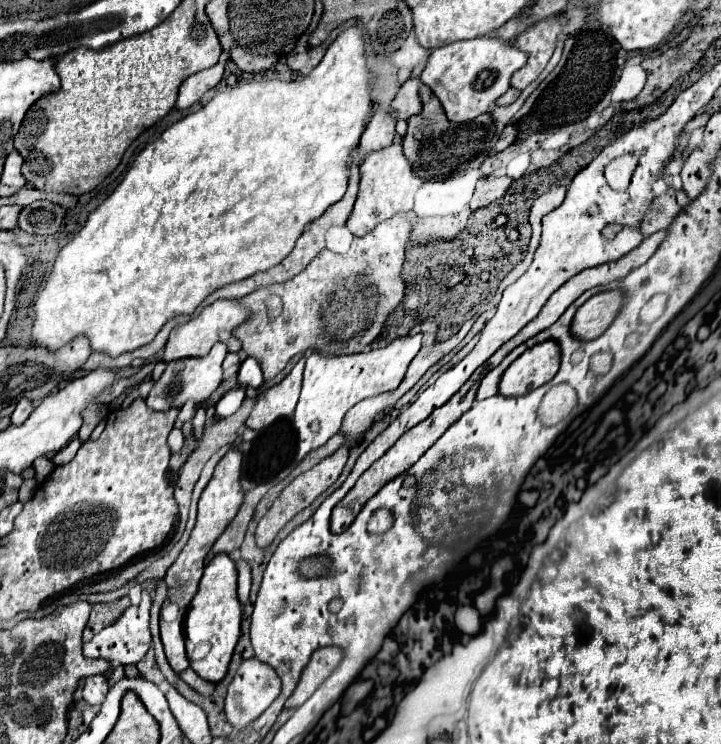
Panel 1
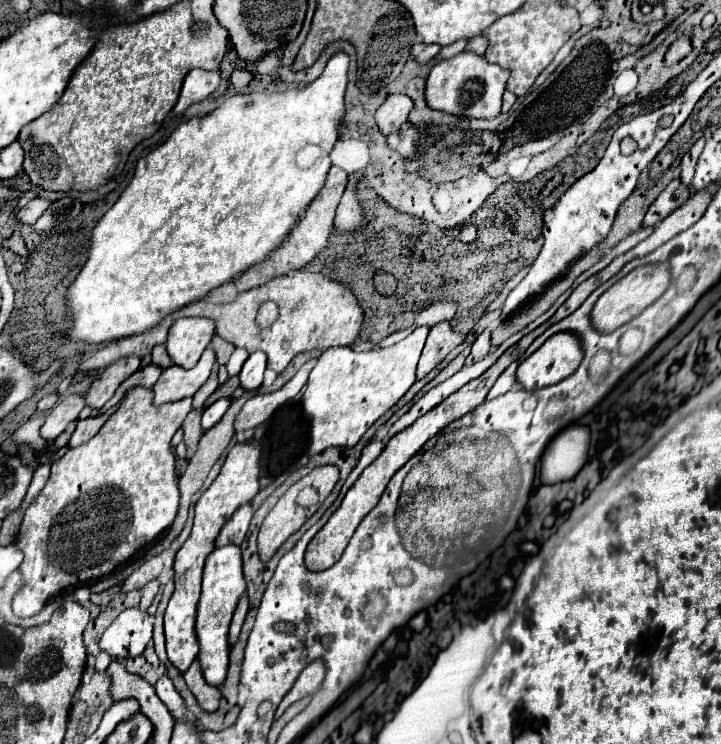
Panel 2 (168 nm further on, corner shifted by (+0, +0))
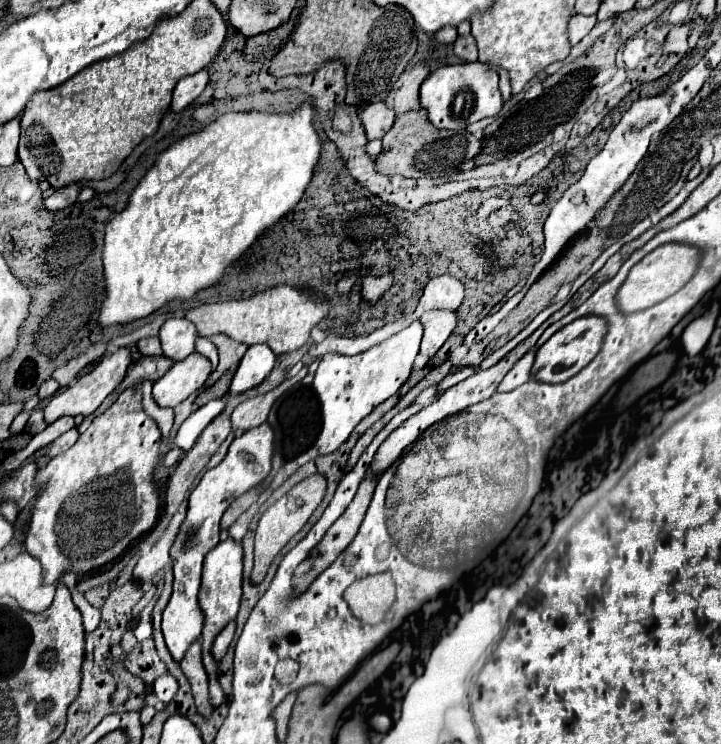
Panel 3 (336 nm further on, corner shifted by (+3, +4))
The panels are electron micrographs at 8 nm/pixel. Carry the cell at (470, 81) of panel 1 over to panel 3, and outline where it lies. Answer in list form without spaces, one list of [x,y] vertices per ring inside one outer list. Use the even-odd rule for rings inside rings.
[[[480,61],[442,65],[422,83],[420,103],[438,129],[466,129],[466,125],[474,121],[500,113],[502,97],[498,91],[498,73]]]

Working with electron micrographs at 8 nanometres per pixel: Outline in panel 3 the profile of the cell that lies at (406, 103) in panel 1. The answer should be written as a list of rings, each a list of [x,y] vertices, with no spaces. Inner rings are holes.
[[[384,101],[370,103],[368,107],[360,109],[358,115],[364,123],[368,139],[382,139],[390,131],[390,127],[394,125],[394,119],[396,119],[394,109],[386,107]]]

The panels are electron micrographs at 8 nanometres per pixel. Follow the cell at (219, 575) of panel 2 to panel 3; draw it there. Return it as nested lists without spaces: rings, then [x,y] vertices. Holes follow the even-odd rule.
[[[232,537],[226,541],[220,541],[204,559],[204,571],[202,571],[202,585],[200,585],[200,607],[204,613],[204,629],[202,629],[202,661],[204,669],[210,679],[210,701],[214,707],[218,707],[224,701],[224,693],[218,683],[218,665],[212,657],[210,649],[216,639],[216,635],[232,621],[236,619],[238,605],[242,597],[242,545],[236,543]]]

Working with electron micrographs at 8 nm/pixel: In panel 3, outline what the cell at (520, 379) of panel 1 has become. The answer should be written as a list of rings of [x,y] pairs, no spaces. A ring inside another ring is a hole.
[[[584,317],[584,319],[576,319],[572,323],[568,323],[566,327],[562,327],[560,331],[556,331],[538,351],[534,357],[534,365],[530,375],[536,381],[544,381],[544,383],[562,383],[570,377],[574,377],[580,369],[584,369],[600,351],[602,345],[602,335],[606,333],[606,321],[600,317]]]

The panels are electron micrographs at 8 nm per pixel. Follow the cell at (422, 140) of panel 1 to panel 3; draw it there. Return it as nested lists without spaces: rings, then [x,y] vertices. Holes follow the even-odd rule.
[[[416,65],[410,71],[404,71],[398,81],[394,83],[392,91],[386,97],[386,105],[394,107],[396,113],[406,113],[410,109],[420,109],[418,101],[418,89],[422,81],[428,77],[428,67],[426,65]]]

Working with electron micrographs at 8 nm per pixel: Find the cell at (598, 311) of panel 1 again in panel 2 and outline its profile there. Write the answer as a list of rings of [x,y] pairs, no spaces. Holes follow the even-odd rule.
[[[669,263],[643,265],[639,269],[633,269],[629,275],[625,275],[621,281],[617,281],[611,289],[607,289],[599,297],[597,305],[591,311],[591,321],[593,321],[595,329],[601,333],[607,333],[607,331],[615,331],[617,327],[625,325],[627,321],[631,321],[633,317],[643,313],[643,309],[647,309],[651,303],[655,303],[667,291],[669,283],[671,283]]]

